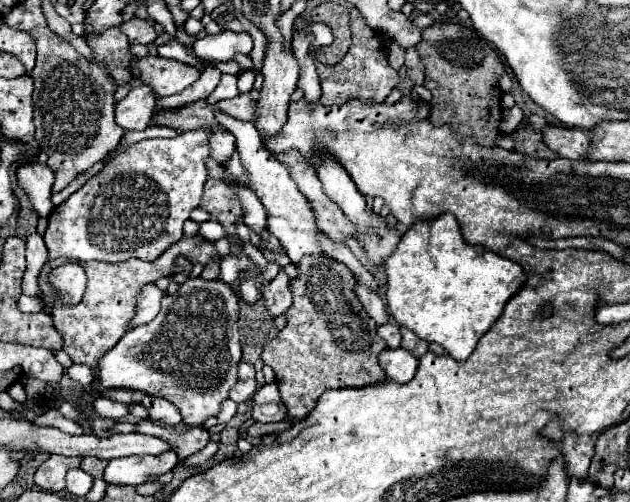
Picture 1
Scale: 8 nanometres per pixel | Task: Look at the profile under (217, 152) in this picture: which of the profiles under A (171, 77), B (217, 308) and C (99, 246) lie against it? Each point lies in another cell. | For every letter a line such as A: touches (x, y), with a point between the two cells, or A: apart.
A: apart
B: apart
C: touches (209, 144)

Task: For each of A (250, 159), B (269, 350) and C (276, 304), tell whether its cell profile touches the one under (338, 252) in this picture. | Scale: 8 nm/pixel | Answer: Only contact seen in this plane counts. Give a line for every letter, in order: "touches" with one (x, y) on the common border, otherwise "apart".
A: touches (323, 246)
B: touches (346, 266)
C: apart

